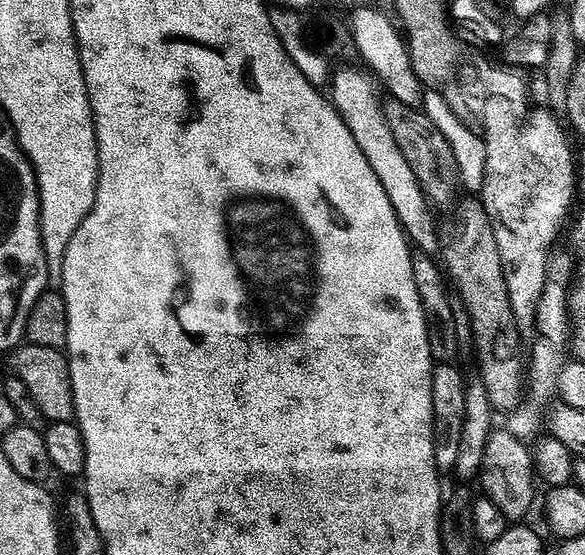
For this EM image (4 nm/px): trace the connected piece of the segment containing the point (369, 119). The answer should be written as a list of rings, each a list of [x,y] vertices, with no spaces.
[[[362,68],[359,69],[339,69],[336,73],[334,70],[330,74],[329,100],[339,112],[339,118],[343,120],[345,127],[349,127],[349,135],[353,135],[357,147],[361,147],[365,163],[373,167],[373,175],[377,175],[381,187],[385,187],[385,195],[389,195],[389,203],[393,207],[395,218],[403,226],[403,232],[409,238],[410,244],[419,251],[434,250],[437,245],[437,233],[433,221],[431,225],[430,219],[427,218],[429,202],[413,175],[413,167],[405,163],[405,155],[401,155],[393,139],[393,133],[385,123],[384,108],[381,103],[379,105],[375,95],[376,82]]]

